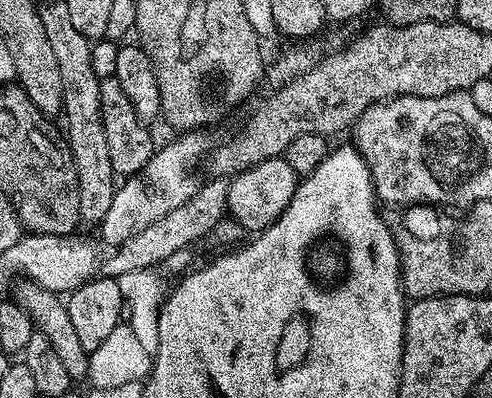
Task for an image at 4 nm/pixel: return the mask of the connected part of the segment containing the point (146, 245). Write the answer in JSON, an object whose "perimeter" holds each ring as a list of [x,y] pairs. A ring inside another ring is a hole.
{"perimeter":[[[214,177],[211,183],[199,186],[197,193],[190,198],[180,209],[172,209],[168,217],[160,217],[160,221],[152,221],[148,229],[136,233],[136,237],[128,237],[128,241],[117,244],[114,251],[106,259],[106,267],[111,276],[117,277],[133,270],[148,270],[165,264],[166,259],[178,249],[193,248],[202,241],[207,234],[222,219],[227,218],[226,198],[228,197],[228,183],[225,178]],[[196,242],[196,243],[195,243]]]}

